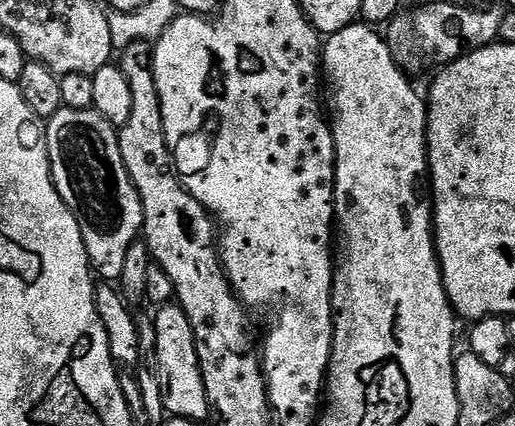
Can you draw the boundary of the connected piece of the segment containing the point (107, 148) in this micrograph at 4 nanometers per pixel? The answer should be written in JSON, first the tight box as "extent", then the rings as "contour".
{"extent":[45,107,143,282],"contour":[[[64,107],[49,118],[45,128],[53,183],[81,227],[81,239],[85,239],[85,251],[91,260],[92,270],[100,278],[103,276],[104,282],[114,282],[125,267],[125,254],[129,252],[129,247],[140,236],[143,228],[143,201],[125,167],[116,126],[109,124],[93,107],[89,109]]]}

